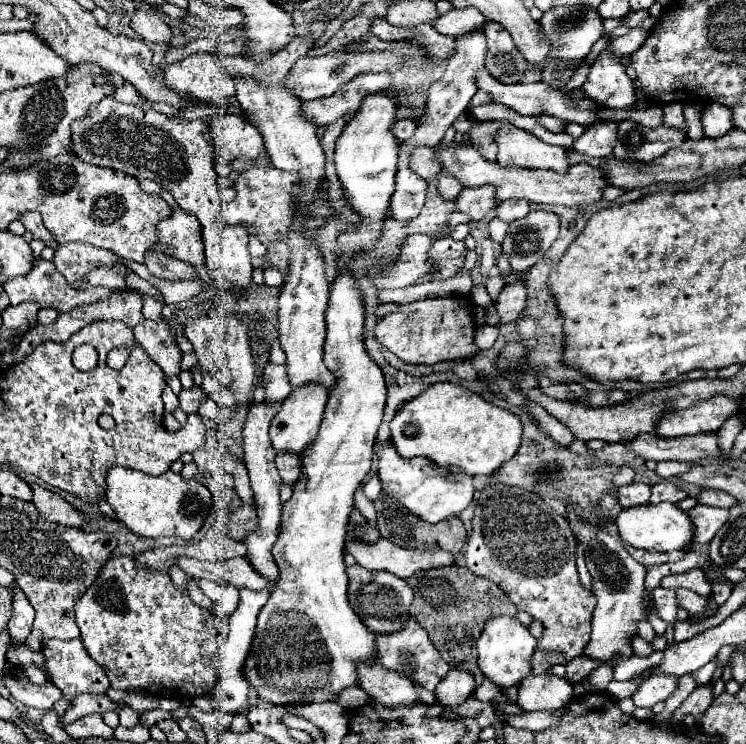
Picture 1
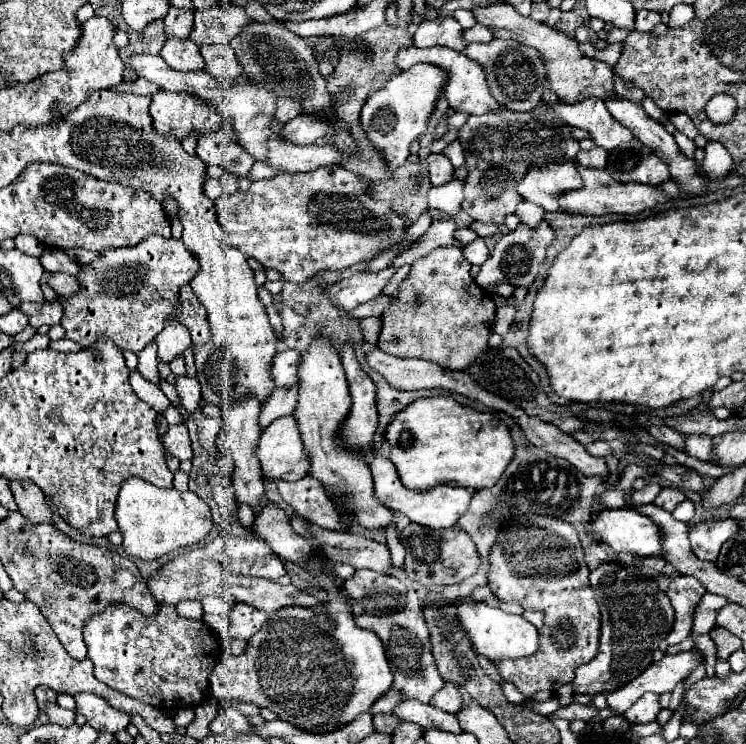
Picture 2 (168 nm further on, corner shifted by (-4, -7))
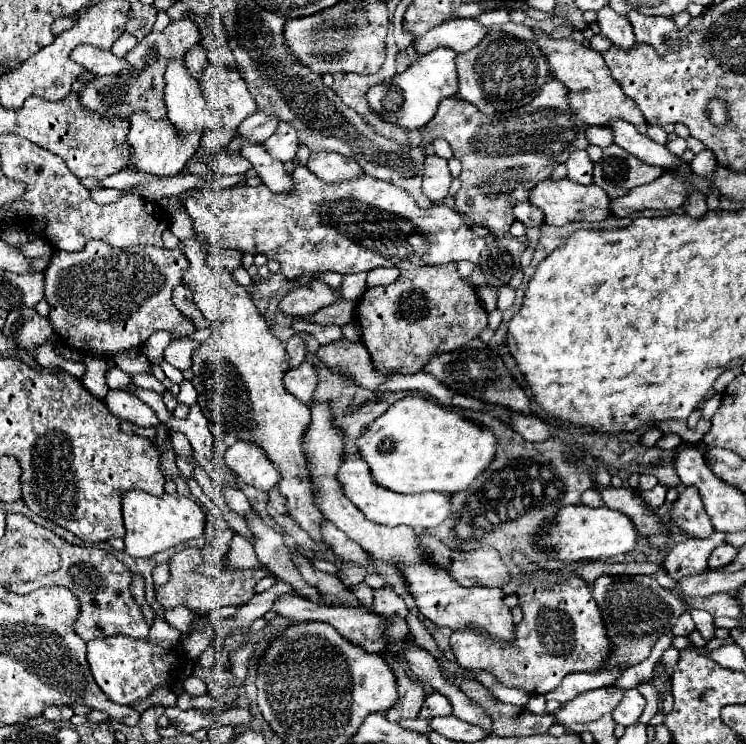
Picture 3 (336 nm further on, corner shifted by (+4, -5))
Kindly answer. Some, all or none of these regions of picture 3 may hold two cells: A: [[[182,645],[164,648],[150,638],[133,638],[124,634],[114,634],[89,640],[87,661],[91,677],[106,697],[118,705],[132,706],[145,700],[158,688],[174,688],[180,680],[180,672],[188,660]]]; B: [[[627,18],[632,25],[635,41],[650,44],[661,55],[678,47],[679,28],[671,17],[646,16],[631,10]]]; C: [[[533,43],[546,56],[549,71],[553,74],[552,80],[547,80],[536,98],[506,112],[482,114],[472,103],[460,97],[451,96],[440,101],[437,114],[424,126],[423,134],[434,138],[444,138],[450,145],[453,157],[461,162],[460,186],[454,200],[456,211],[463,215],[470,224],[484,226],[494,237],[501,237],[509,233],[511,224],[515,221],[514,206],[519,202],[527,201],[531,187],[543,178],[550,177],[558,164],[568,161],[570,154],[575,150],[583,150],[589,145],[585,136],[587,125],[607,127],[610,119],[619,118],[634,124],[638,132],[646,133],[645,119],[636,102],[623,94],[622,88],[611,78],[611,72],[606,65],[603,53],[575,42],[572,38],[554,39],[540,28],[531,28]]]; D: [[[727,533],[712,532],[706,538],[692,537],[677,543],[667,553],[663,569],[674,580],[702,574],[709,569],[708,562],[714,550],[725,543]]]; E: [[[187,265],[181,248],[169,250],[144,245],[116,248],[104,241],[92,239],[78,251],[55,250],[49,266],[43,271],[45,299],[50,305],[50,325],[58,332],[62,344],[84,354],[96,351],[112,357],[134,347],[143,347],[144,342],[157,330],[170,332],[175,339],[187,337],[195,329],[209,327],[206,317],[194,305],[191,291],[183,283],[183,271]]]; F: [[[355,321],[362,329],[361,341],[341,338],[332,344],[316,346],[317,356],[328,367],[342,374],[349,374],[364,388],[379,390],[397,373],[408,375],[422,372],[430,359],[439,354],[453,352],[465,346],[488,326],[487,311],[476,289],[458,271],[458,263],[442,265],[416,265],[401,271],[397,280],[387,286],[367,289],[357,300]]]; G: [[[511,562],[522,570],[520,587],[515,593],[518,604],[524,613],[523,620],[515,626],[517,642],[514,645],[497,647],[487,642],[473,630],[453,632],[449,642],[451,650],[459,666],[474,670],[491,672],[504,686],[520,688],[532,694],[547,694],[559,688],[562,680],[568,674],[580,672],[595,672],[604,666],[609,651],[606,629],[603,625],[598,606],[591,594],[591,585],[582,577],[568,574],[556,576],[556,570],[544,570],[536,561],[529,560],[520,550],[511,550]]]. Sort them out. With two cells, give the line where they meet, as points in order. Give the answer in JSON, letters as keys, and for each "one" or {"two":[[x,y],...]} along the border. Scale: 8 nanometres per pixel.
{"A":"one","B":"one","C":{"two":[[553,79],[556,78],[567,89],[566,98],[569,103],[569,109],[587,124]]},"D":"one","E":{"two":[[182,283],[172,291],[171,301],[190,320],[195,328]]},"F":{"two":[[361,341],[369,353],[373,364],[379,371],[397,372]]},"G":"one"}

